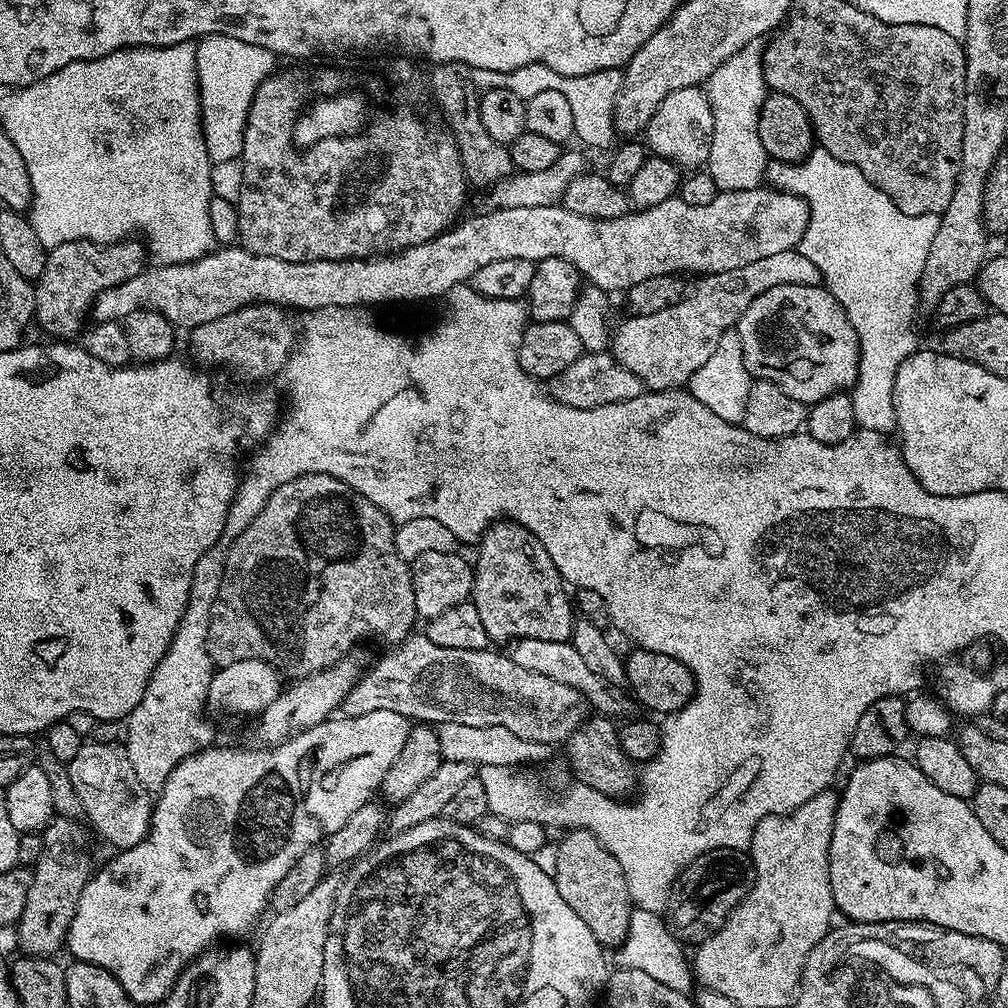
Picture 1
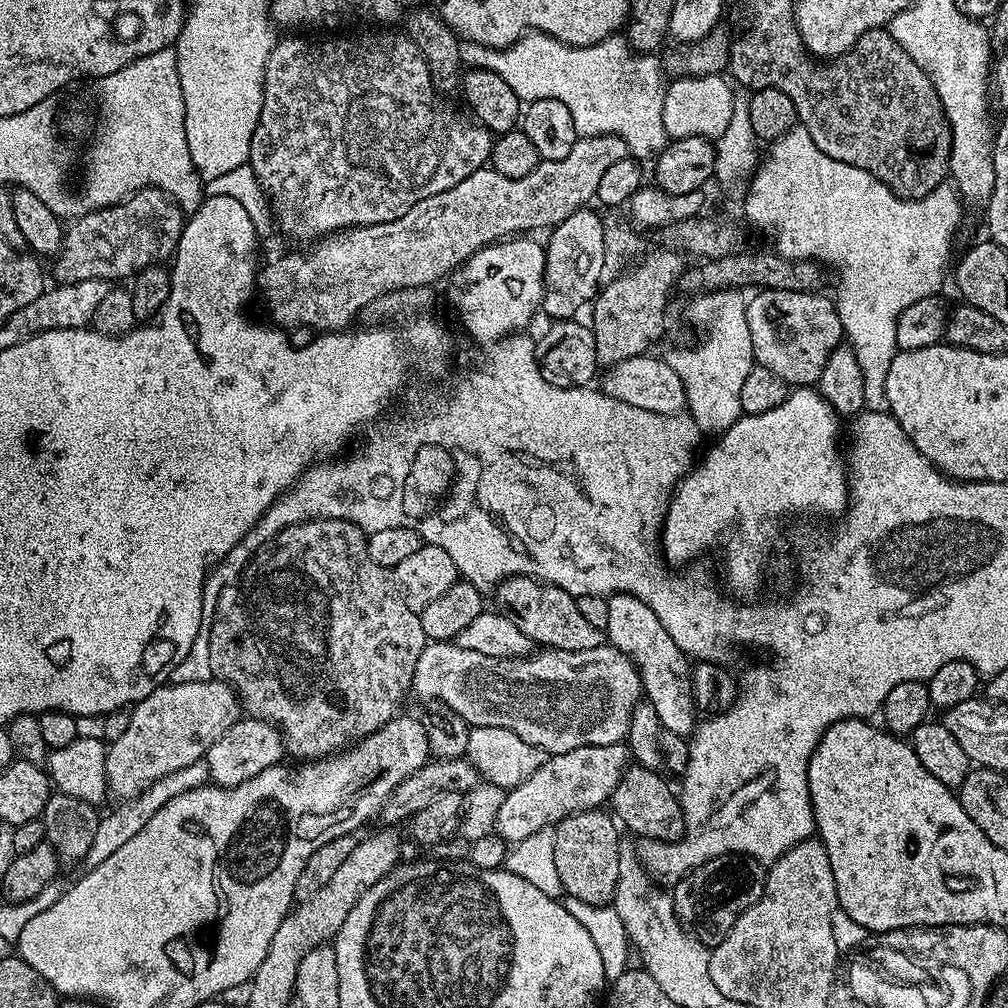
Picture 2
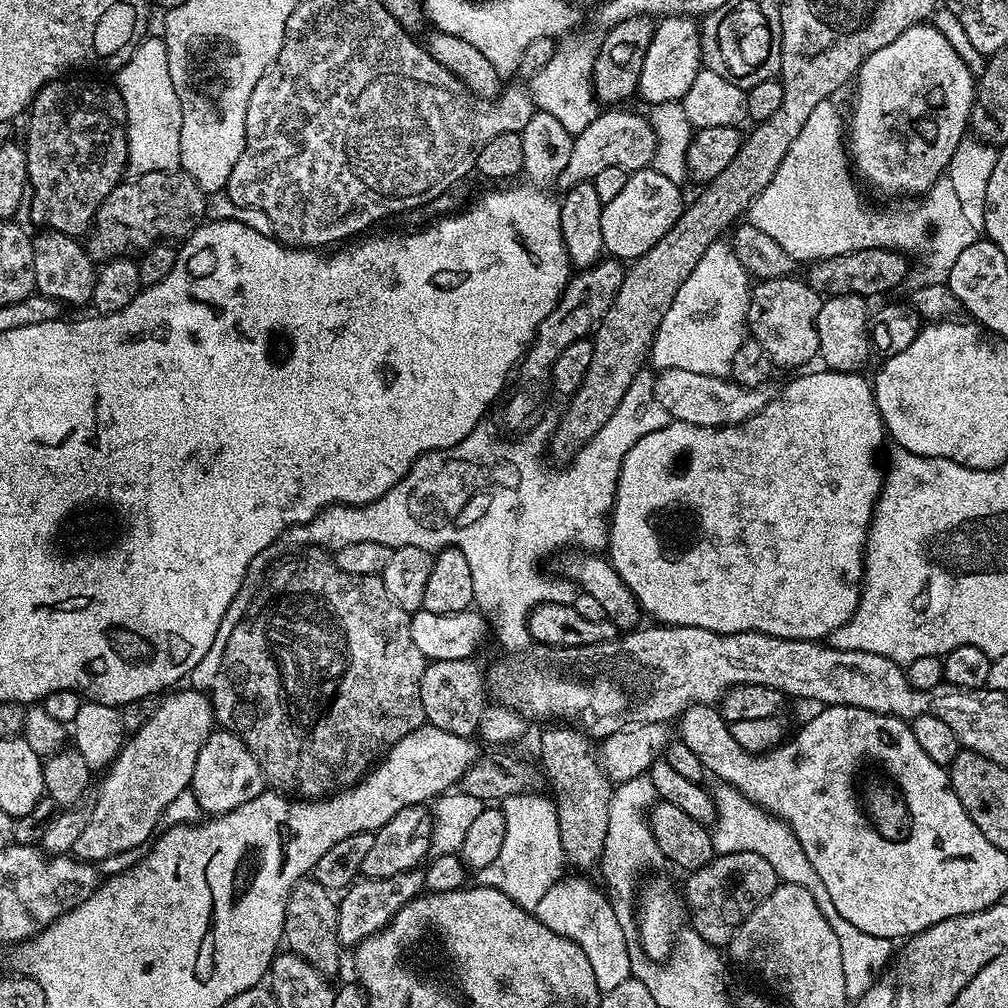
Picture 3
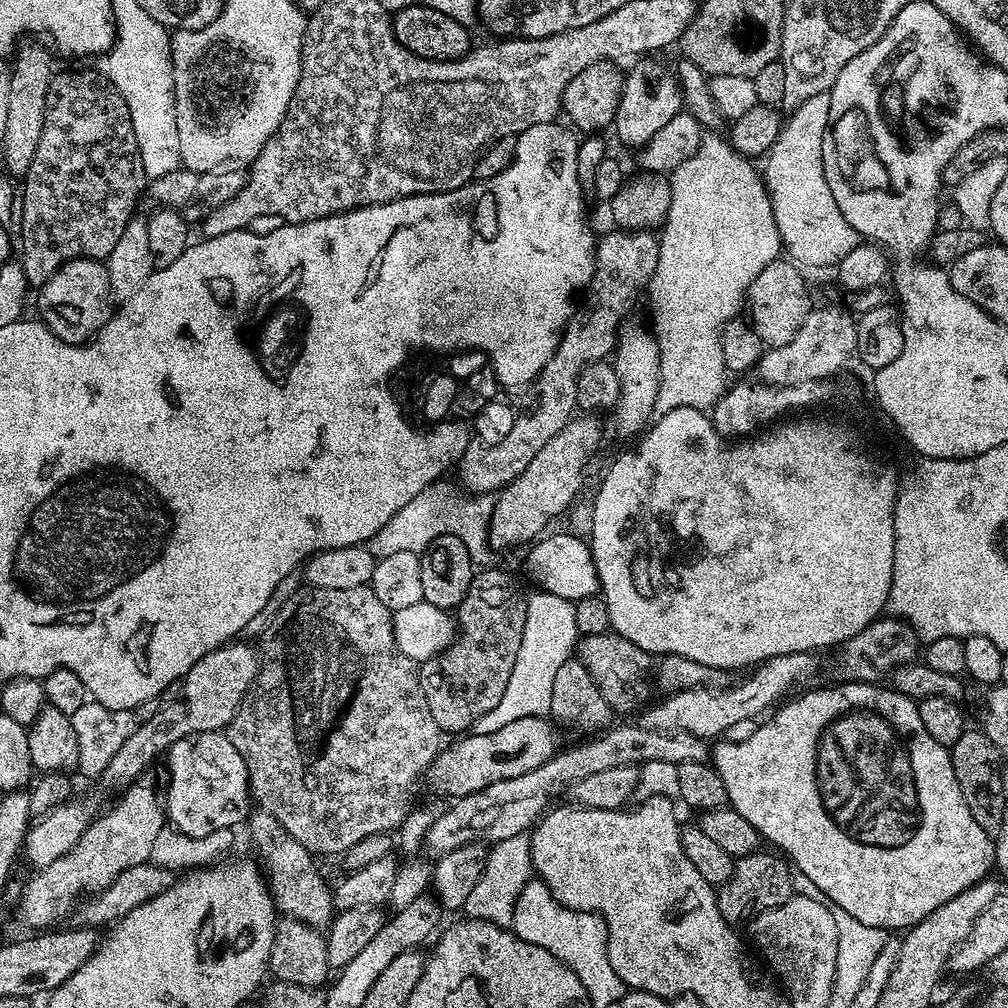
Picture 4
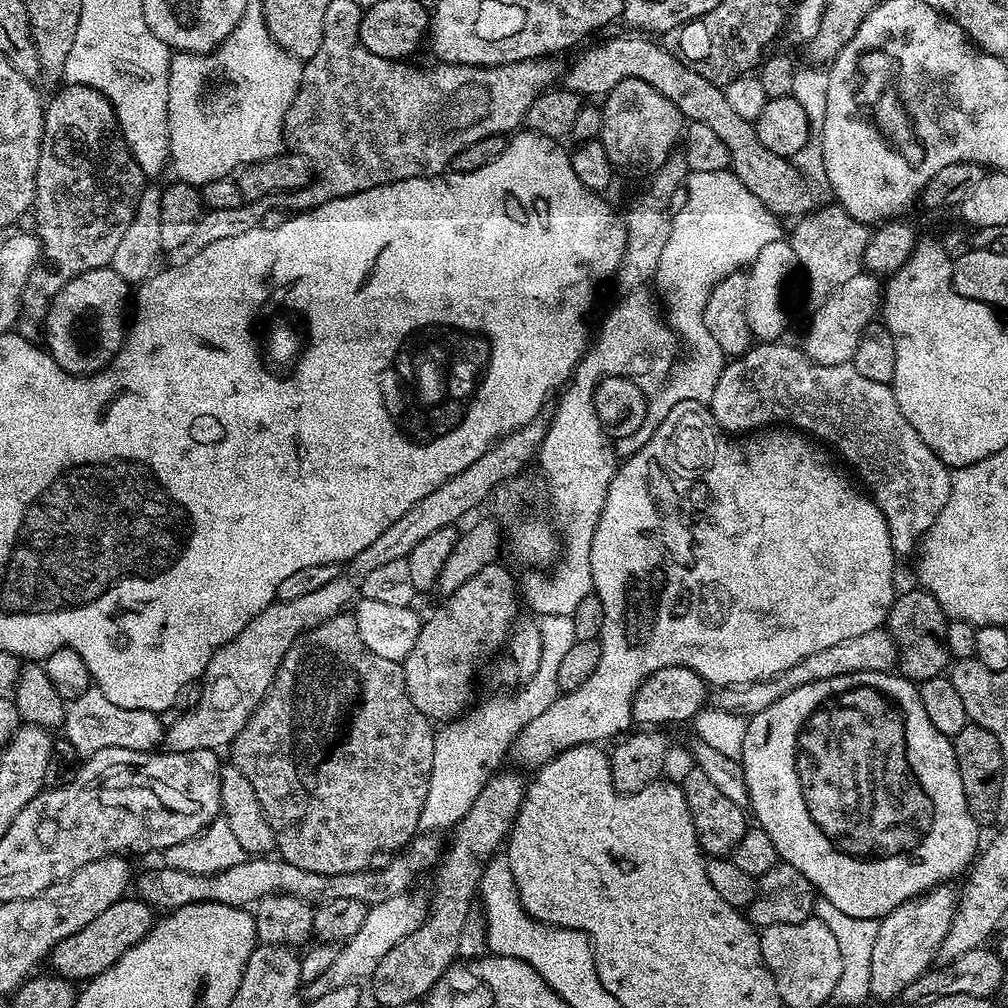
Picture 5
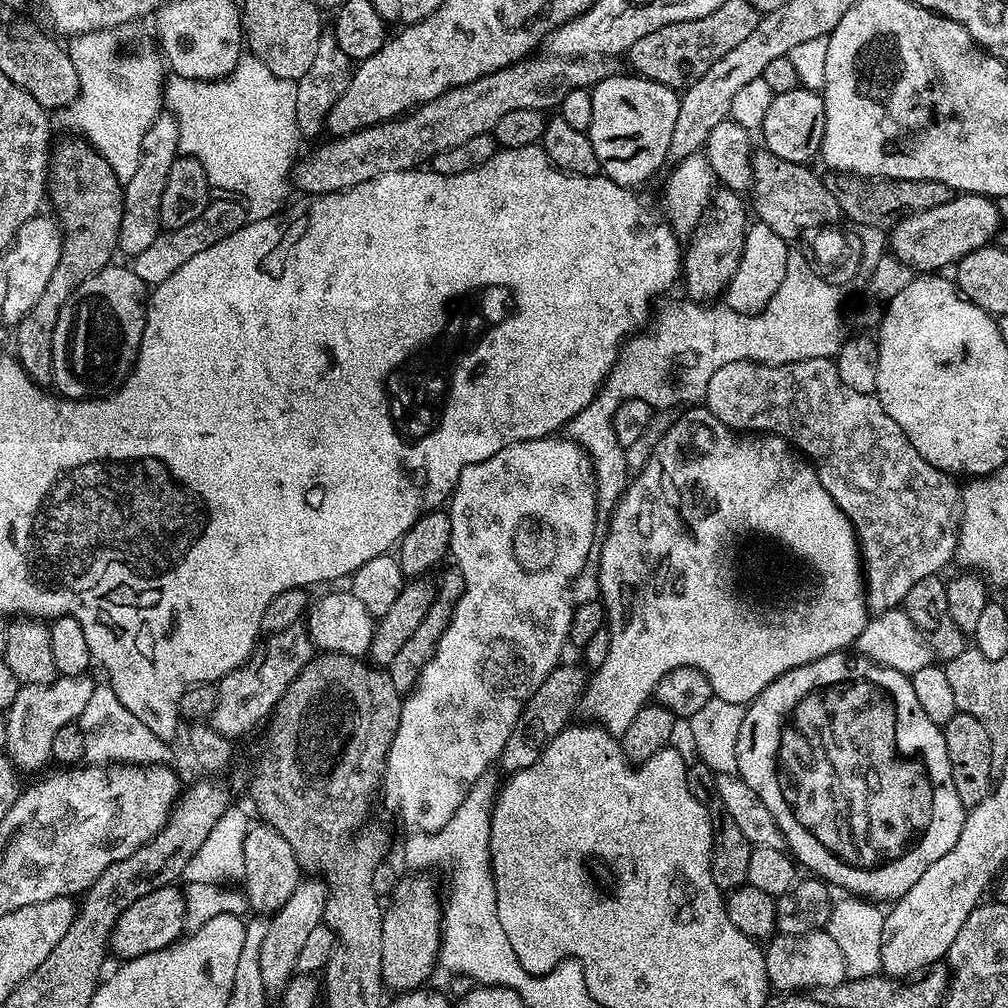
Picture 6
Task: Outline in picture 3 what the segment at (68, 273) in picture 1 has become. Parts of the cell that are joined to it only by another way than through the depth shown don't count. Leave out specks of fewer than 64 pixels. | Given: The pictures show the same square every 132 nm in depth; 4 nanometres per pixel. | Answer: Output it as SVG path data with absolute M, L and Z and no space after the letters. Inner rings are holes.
M177 170L174 172L142 172L132 179L136 180L131 180L131 178L125 179L114 190L110 190L110 194L106 194L106 198L102 202L102 206L96 212L96 217L92 219L91 229L86 236L86 247L88 254L92 257L93 261L107 262L109 260L119 260L129 255L128 248L133 248L133 253L139 254L161 242L183 241L192 233L193 230L205 223L206 217L204 212L206 210L208 197L203 189L200 188L198 182L194 182L194 178L190 178L190 174L186 174L183 170Z

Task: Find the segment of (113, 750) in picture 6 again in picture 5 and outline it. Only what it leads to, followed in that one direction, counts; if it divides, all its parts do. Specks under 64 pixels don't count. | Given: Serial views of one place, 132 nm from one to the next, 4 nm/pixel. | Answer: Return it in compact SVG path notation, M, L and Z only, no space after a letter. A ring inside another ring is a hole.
M93 686L86 690L86 694L67 705L62 732L68 743L77 750L135 748L137 752L146 752L155 749L164 739L166 724L160 720L163 719L154 712L114 706L114 702L110 702L110 698L106 698L100 688Z

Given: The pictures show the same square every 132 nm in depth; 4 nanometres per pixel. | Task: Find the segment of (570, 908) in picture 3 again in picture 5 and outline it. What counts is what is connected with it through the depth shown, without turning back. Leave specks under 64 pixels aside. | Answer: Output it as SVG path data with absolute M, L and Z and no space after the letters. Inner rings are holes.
M496 853L485 864L478 898L484 908L482 916L486 927L487 949L493 955L525 961L542 974L544 981L548 976L560 976L560 964L568 964L568 976L576 976L576 968L572 968L572 964L576 964L576 948L588 948L588 960L594 960L592 940L584 932L573 928L556 928L533 919L525 911L521 906L507 853ZM576 936L580 936L580 944L576 944ZM560 956L568 956L568 960L560 960Z

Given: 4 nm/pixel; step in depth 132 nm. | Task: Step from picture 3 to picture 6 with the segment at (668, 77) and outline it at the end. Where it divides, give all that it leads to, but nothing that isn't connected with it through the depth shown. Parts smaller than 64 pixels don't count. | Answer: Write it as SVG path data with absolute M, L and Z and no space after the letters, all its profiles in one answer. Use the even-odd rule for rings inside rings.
M613 74L593 84L590 91L594 102L594 115L590 117L588 137L598 154L600 171L618 182L623 188L635 189L636 184L644 184L668 160L670 134L674 134L674 122L678 118L680 96L677 89L661 84L659 80L647 80L644 76Z

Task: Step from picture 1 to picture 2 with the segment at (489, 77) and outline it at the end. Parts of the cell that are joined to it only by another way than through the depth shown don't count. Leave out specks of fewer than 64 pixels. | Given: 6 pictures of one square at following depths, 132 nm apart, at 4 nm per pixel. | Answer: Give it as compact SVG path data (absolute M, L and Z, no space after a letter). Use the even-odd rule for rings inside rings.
M529 32L508 48L482 46L473 40L460 41L460 62L465 69L494 70L494 74L498 74L498 78L503 78L522 102L542 98L554 98L562 102L574 118L577 137L617 136L622 138L622 142L626 142L629 153L640 162L648 159L651 161L659 156L660 151L670 142L666 126L662 126L666 76L662 71L661 61L655 60L656 58L652 54L633 52L628 47L625 37L620 34L608 36L602 42L581 48L558 42L544 32Z

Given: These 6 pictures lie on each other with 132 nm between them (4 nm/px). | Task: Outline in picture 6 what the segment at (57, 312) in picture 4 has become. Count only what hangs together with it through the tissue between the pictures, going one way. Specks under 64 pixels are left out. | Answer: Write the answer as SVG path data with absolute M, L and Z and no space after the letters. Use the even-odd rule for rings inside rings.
M113 262L86 278L70 294L66 306L62 306L62 314L58 314L58 326L54 326L55 391L70 400L112 395L136 364L147 313L146 285L131 267L123 268L119 262Z

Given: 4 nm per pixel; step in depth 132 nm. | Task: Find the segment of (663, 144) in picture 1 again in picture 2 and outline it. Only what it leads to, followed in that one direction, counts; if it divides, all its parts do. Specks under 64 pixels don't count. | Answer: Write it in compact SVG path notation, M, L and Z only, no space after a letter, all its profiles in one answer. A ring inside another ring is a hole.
M723 75L682 76L673 79L664 90L662 106L662 126L672 140L701 136L715 141L730 126L732 117L733 85ZM673 83L673 84L672 84ZM728 84L729 85L728 85ZM732 87L732 88L731 88Z

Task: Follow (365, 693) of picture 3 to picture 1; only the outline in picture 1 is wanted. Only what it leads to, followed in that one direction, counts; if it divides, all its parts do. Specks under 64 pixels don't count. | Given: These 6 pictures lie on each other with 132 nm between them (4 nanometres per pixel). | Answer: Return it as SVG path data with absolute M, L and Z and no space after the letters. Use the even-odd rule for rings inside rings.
M306 474L278 486L278 490L270 494L266 506L262 506L258 518L254 518L254 522L250 522L250 526L246 526L246 530L242 530L242 534L238 534L238 538L227 545L224 554L224 577L216 595L216 603L212 606L208 631L208 657L212 659L213 665L225 668L230 666L230 662L265 660L268 664L276 665L285 677L303 678L338 662L359 645L356 643L363 636L381 636L388 646L395 646L408 639L413 635L415 628L412 627L418 624L418 617L414 606L412 570L410 564L400 558L395 550L395 534L394 521L384 511L350 486L346 486L346 482L330 474Z

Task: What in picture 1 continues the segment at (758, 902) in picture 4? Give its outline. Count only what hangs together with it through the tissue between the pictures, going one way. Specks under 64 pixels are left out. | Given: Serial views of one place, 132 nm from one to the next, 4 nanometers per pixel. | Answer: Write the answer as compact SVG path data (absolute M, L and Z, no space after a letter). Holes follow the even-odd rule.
M719 848L702 854L676 877L668 899L666 923L669 931L685 945L699 946L725 924L728 916L750 894L756 871L747 851Z

